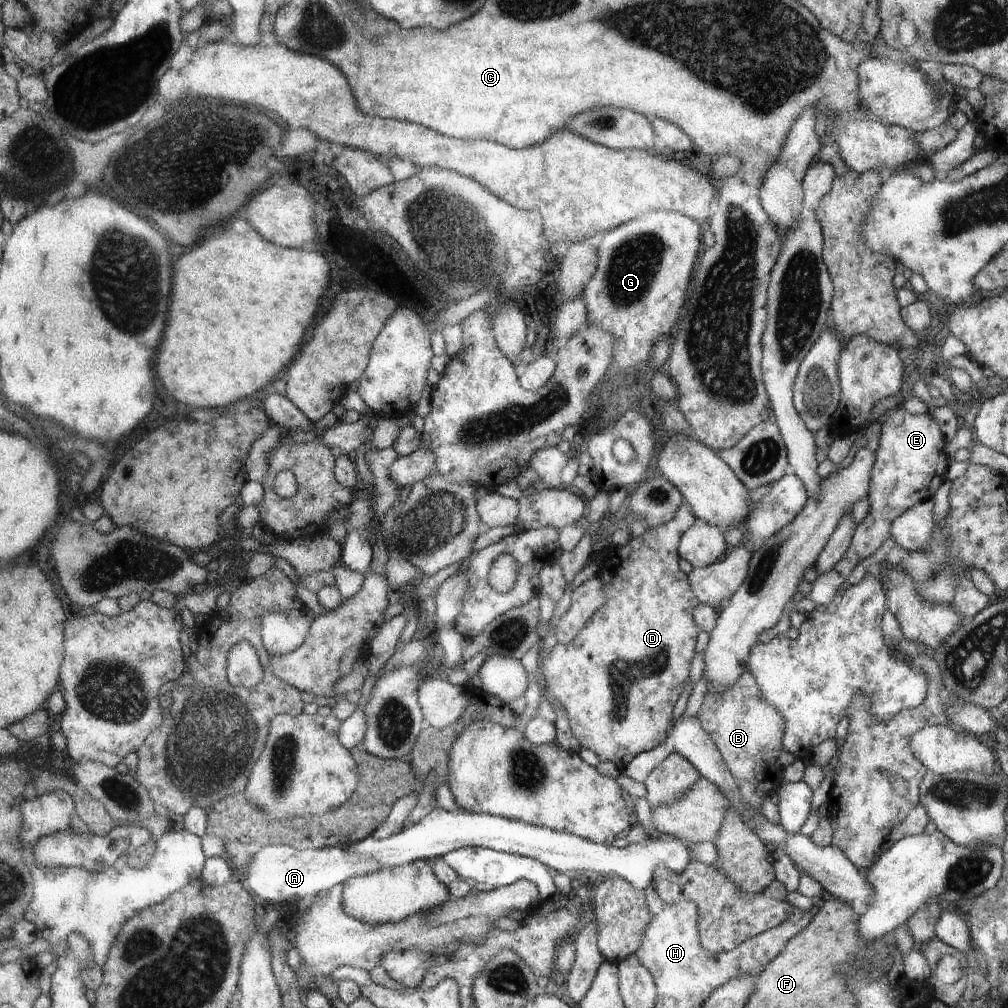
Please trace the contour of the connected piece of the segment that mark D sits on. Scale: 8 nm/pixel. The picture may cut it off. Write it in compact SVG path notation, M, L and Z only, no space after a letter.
M681 508L678 516L675 516L671 523L660 525L653 529L649 528L645 532L639 532L625 546L615 548L619 557L619 564L613 566L613 571L609 574L602 576L606 597L603 607L598 612L595 612L590 623L587 624L587 627L575 640L567 644L557 642L547 656L539 658L538 671L542 681L541 688L545 688L547 693L565 709L572 734L579 742L580 747L595 753L602 762L614 763L620 772L623 772L638 755L653 752L668 740L669 731L674 728L673 710L675 710L675 704L677 704L677 700L679 700L679 696L681 696L681 692L683 692L683 688L685 688L685 684L687 684L687 680L691 676L689 668L691 668L691 658L695 654L695 636L697 636L694 611L699 603L695 599L694 589L689 582L688 575L679 566L680 555L678 554L678 549L682 537L697 522L693 512L689 513L685 508Z

